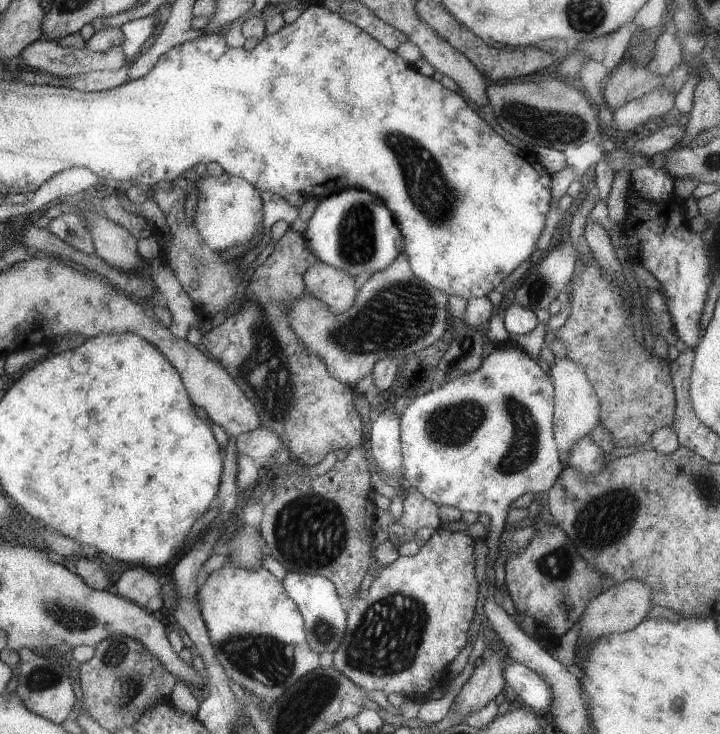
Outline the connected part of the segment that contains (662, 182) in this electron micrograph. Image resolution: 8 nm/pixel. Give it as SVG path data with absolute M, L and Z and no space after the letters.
M640 167L631 172L630 190L649 201L659 201L675 193L675 180L666 169Z

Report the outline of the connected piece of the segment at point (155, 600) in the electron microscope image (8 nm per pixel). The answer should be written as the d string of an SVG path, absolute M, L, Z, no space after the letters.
M129 567L124 571L116 583L116 590L122 597L147 609L149 613L160 610L163 604L161 595L161 580L149 572L146 567Z

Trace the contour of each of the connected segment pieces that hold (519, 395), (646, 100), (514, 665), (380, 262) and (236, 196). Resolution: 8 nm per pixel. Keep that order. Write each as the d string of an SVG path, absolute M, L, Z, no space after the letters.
M511 340L498 344L477 371L455 374L439 388L412 398L401 414L401 451L403 480L406 487L417 488L437 505L448 505L462 512L471 510L492 518L494 534L487 536L489 550L496 554L499 534L505 530L508 508L526 492L550 491L564 466L560 448L552 434L552 412L555 412L555 384L528 354Z
M660 87L637 99L627 102L613 111L613 119L619 130L630 130L639 124L646 123L650 118L662 116L675 110L674 99L677 92Z
M518 661L509 662L503 670L507 691L518 698L526 707L545 713L551 707L551 686L547 681Z
M344 188L320 200L302 234L318 261L353 277L364 272L374 275L390 267L405 250L406 240L392 214L378 196L358 188Z
M223 173L218 177L202 176L196 182L198 189L195 227L205 243L221 254L231 246L246 244L262 232L262 200L260 189L243 178Z

